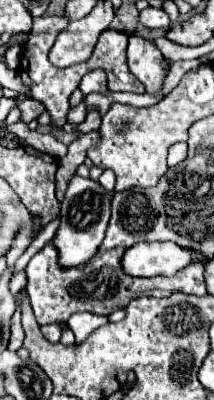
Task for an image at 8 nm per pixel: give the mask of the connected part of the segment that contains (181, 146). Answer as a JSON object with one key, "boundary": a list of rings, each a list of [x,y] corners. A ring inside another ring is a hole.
{"boundary":[[[177,142],[169,148],[169,156],[167,156],[167,164],[175,166],[181,162],[181,158],[187,156],[187,142]]]}

